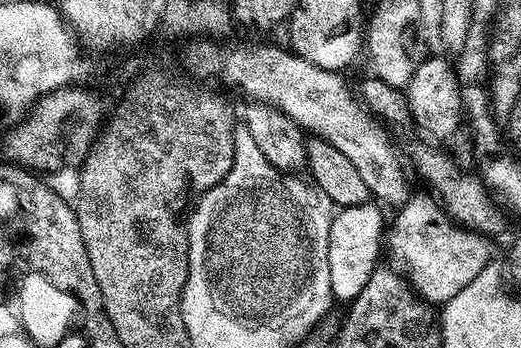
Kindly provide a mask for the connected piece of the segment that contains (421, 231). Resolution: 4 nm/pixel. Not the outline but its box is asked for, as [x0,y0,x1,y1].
[389,194,492,304]

